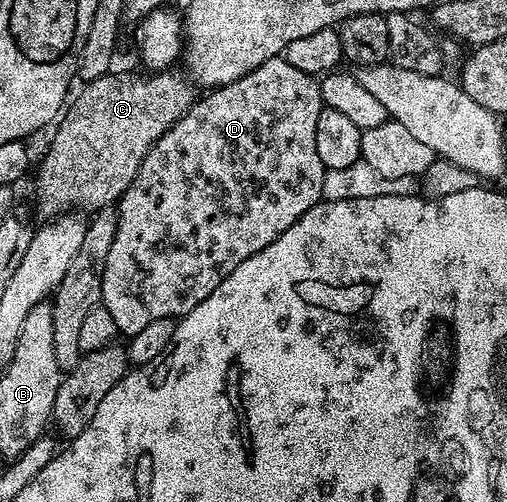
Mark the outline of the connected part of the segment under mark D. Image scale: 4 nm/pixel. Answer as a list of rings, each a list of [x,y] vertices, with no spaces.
[[[284,57],[266,59],[264,65],[252,69],[252,73],[223,87],[215,87],[203,95],[206,96],[203,99],[201,96],[192,105],[192,109],[188,109],[188,113],[180,117],[180,121],[173,123],[154,142],[152,149],[144,157],[132,185],[128,185],[128,189],[116,204],[118,212],[116,238],[113,239],[112,249],[108,249],[106,261],[102,265],[101,306],[106,307],[108,313],[112,313],[119,332],[126,337],[140,333],[140,329],[144,329],[144,325],[152,325],[152,321],[177,320],[192,309],[196,309],[196,305],[200,305],[204,297],[214,292],[220,285],[220,281],[224,281],[224,277],[228,277],[228,273],[236,269],[236,265],[260,253],[260,249],[276,241],[276,237],[280,237],[280,233],[284,233],[284,229],[288,229],[305,211],[323,202],[322,190],[328,168],[320,161],[320,153],[316,153],[316,121],[320,121],[324,104],[322,88],[315,76],[296,69],[296,65],[288,65]]]

